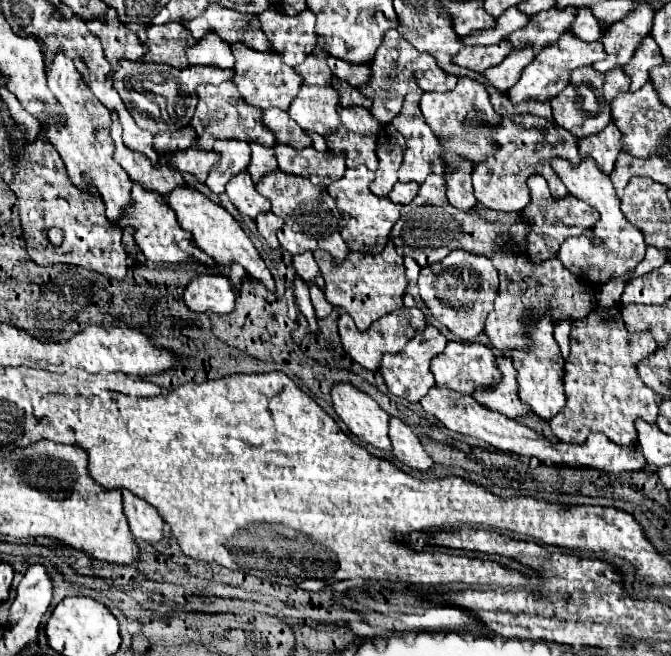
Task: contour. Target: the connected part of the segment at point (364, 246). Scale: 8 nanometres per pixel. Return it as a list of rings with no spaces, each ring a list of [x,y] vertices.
[[[366,166],[348,168],[344,178],[340,178],[338,182],[328,186],[328,194],[332,194],[332,198],[336,198],[338,210],[346,218],[346,224],[342,226],[340,234],[342,234],[344,242],[348,244],[348,248],[360,250],[366,254],[378,254],[384,248],[384,244],[388,242],[388,234],[390,234],[392,226],[400,218],[402,206],[394,204],[390,198],[374,196],[368,188],[370,182],[372,182],[372,172]]]

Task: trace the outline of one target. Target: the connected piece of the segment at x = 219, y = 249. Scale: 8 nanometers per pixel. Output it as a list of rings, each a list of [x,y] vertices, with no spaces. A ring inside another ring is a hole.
[[[178,186],[170,196],[168,196],[168,206],[176,212],[180,226],[188,230],[194,236],[194,244],[204,250],[208,256],[212,256],[220,266],[230,266],[230,264],[240,264],[246,274],[254,280],[260,280],[266,290],[274,292],[274,278],[270,270],[266,268],[264,260],[260,258],[258,250],[254,248],[252,240],[246,236],[246,232],[240,228],[240,224],[218,204],[208,200],[204,194],[188,188],[188,186]]]

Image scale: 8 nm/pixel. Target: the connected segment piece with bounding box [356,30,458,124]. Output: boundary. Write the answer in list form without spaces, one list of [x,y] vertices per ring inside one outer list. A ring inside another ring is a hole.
[[[388,30],[388,34],[384,34],[384,42],[380,44],[380,50],[376,50],[376,58],[372,58],[370,66],[372,66],[372,82],[368,82],[368,86],[356,86],[356,88],[370,96],[373,101],[370,114],[374,114],[381,124],[390,124],[400,113],[405,96],[403,84],[410,80],[410,74],[416,80],[418,88],[424,92],[450,92],[458,82],[454,74],[440,70],[440,66],[430,54],[411,54],[411,45],[404,38],[400,38],[396,30]]]

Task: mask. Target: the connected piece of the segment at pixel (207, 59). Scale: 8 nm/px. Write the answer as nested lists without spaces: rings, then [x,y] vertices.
[[[208,32],[196,46],[186,50],[186,58],[192,66],[214,66],[222,70],[230,70],[234,66],[234,54],[230,46],[220,40],[214,32]]]

